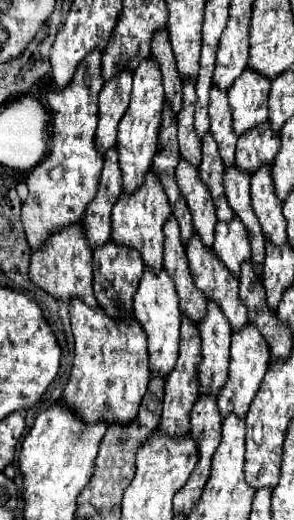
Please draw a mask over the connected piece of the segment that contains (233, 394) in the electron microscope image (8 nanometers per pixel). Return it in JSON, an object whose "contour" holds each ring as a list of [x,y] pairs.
{"contour":[[[248,323],[240,333],[232,335],[232,353],[230,353],[230,367],[228,367],[228,381],[222,387],[220,395],[218,395],[218,411],[220,417],[226,419],[228,415],[236,415],[238,419],[244,419],[248,413],[248,407],[256,395],[256,391],[260,389],[260,383],[264,379],[264,373],[268,369],[268,345],[264,343],[264,337],[260,335],[260,331],[256,331],[256,327],[252,327],[252,323]]]}

